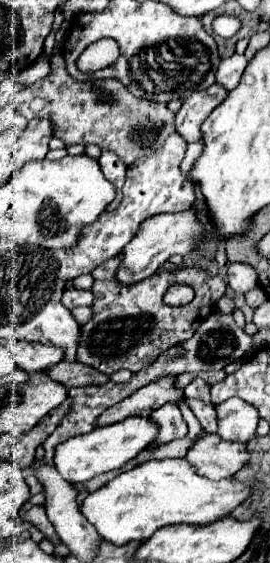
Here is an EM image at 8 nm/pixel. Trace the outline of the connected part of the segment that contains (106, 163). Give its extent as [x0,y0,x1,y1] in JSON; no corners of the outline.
[99,150,127,210]

